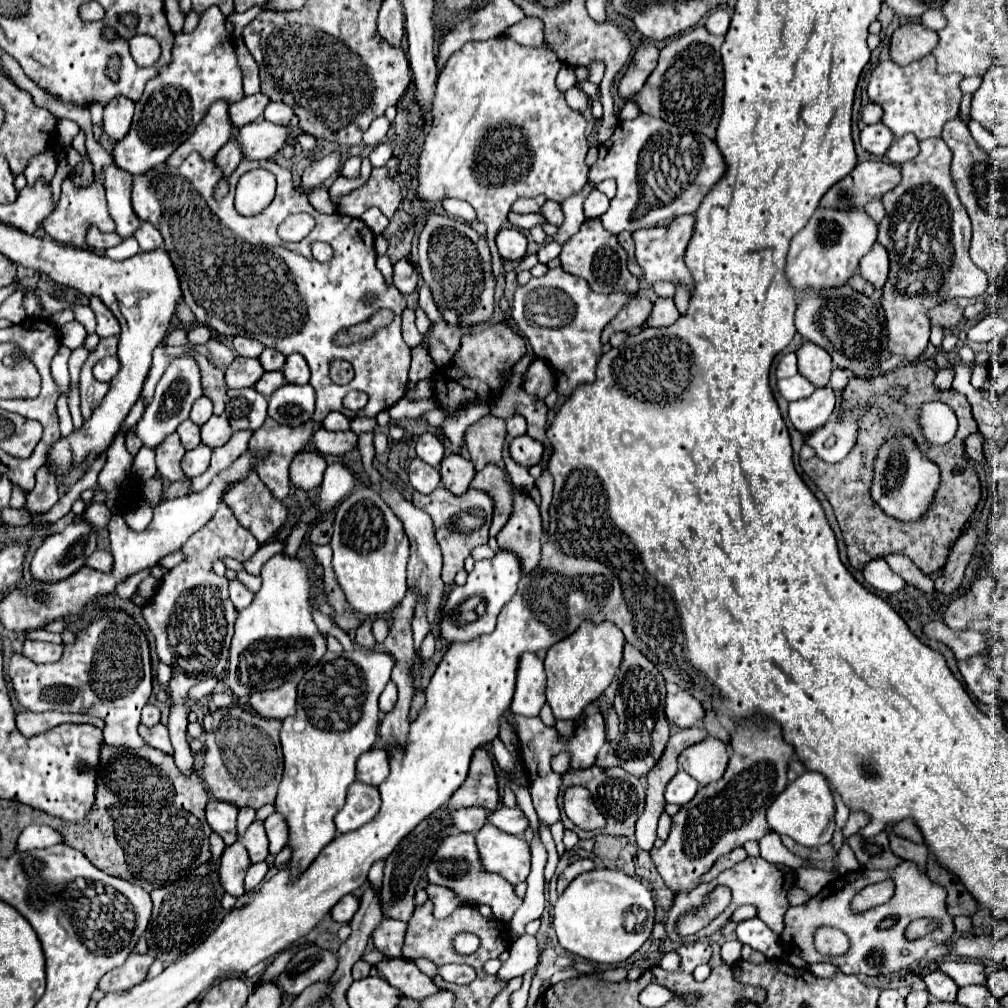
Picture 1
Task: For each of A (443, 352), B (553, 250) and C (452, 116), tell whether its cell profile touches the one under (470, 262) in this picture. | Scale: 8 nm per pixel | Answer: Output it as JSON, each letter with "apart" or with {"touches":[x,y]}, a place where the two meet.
{"A":{"touches":[453,323]},"B":"apart","C":{"touches":[490,257]}}

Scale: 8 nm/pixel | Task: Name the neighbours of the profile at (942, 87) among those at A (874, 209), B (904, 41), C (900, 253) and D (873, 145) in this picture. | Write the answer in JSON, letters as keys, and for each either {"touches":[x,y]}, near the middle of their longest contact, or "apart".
{"A":"apart","B":{"touches":[909,63]},"C":{"touches":[929,138]},"D":{"touches":[888,129]}}

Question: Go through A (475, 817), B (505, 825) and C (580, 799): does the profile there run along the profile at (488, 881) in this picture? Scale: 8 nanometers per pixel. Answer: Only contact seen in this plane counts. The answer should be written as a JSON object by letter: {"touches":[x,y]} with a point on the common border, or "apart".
{"A":{"touches":[467,832]},"B":"apart","C":"apart"}

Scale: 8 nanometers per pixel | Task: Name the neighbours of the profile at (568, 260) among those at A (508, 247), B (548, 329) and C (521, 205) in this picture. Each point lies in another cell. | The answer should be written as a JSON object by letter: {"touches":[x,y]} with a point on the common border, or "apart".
{"A":"apart","B":{"touches":[591,288]},"C":"apart"}

